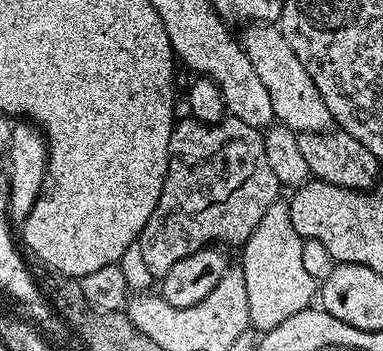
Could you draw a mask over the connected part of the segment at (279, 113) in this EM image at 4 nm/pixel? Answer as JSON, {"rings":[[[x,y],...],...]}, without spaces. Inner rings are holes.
{"rings":[[[251,23],[241,33],[241,44],[249,55],[249,63],[257,70],[261,83],[269,90],[269,99],[273,99],[275,121],[289,127],[297,134],[321,133],[332,128],[331,112],[321,99],[321,91],[309,79],[309,71],[301,67],[301,59],[293,55],[293,47],[285,43],[285,35],[275,23]]]}

